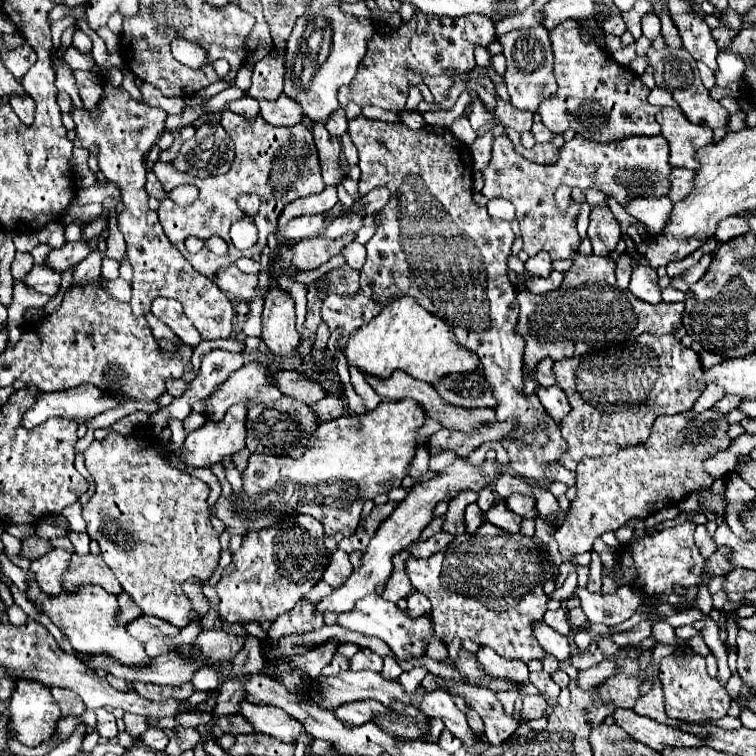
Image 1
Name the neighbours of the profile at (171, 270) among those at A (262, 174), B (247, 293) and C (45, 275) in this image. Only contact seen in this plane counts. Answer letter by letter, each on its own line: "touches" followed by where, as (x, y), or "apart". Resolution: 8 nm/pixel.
A: touches (179, 250)
B: touches (222, 290)
C: apart

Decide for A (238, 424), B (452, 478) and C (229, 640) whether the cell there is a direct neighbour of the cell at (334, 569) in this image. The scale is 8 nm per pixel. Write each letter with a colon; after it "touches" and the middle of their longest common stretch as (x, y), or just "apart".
A: apart
B: touches (346, 579)
C: apart

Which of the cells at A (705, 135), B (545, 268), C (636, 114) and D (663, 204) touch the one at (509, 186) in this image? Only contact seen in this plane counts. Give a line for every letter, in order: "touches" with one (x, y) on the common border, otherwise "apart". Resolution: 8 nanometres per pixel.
A: touches (668, 149)
B: touches (545, 251)
C: touches (615, 140)
D: touches (646, 197)

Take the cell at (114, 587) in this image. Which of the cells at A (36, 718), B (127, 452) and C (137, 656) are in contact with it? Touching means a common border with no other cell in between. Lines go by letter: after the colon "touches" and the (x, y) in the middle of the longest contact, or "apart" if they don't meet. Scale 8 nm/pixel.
A: apart
B: touches (112, 572)
C: touches (100, 586)

